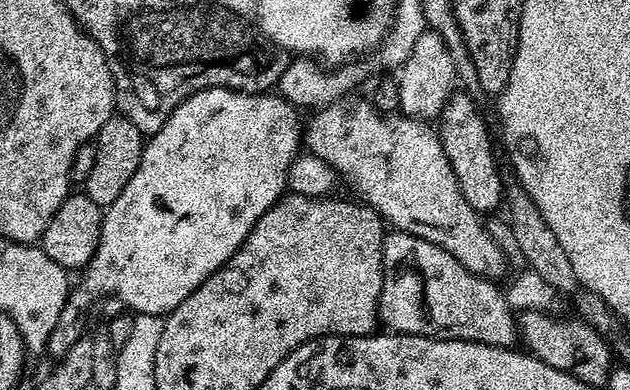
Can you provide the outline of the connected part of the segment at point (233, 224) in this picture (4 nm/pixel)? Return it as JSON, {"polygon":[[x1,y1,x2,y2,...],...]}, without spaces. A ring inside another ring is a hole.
{"polygon":[[207,87,195,95,187,96,181,105,177,105,177,109,173,109,173,113,167,118,162,129,146,140,141,165,137,169,137,173,133,173,129,185,125,185,121,197,117,197,117,201,113,201,113,205,109,205,104,210,101,241,97,245,97,253,93,253,91,262,82,272,82,275,84,274,83,280,72,286,71,294,65,301,65,309,61,309,61,317,57,317,57,325,53,325,53,333,49,337,46,350,52,351,55,357,62,357,73,342,71,330,82,321,83,314,98,299,98,303,108,297,119,299,124,308,136,307,134,310,139,313,169,313,173,309,177,309,177,305,181,305,181,301,185,301,185,297,194,293,214,271,225,266,229,257,233,257,233,253,237,253,237,249,245,241,245,237,249,237,255,222,278,199,282,199,287,191,287,171,291,168,291,163,295,160,296,155,300,154,301,151,301,119,299,123,298,114,300,115,300,112,278,93,230,91,228,87]]}

